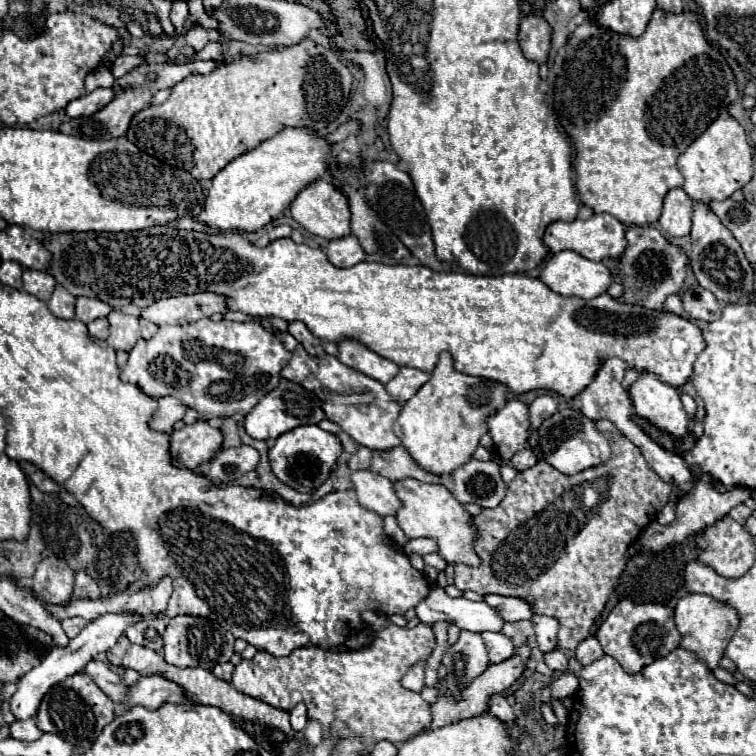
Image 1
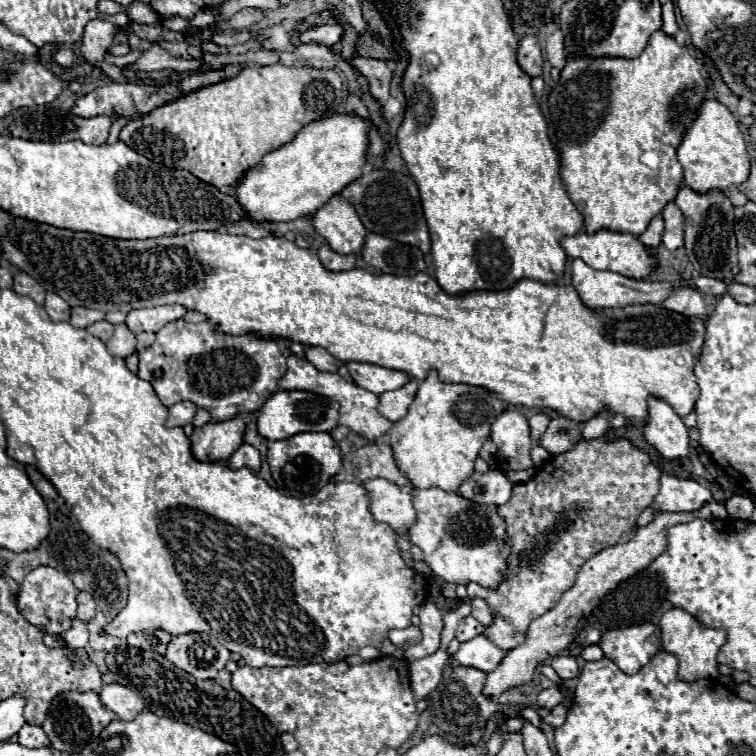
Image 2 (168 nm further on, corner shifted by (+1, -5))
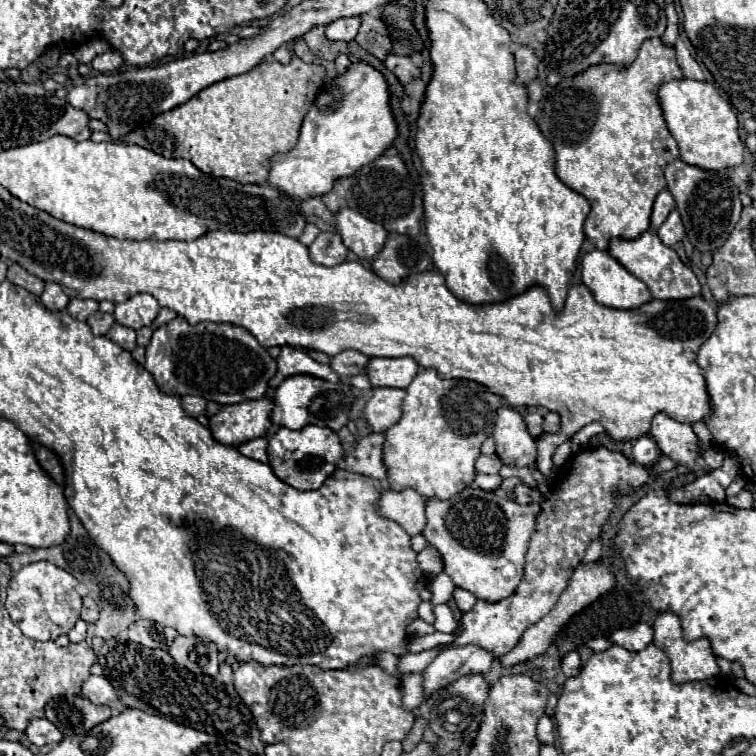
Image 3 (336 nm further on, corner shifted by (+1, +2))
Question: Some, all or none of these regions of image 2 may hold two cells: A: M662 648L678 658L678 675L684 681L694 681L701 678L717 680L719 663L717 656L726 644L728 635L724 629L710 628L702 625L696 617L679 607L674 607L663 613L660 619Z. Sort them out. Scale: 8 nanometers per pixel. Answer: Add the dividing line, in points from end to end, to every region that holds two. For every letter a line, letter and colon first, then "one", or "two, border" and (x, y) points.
A: one

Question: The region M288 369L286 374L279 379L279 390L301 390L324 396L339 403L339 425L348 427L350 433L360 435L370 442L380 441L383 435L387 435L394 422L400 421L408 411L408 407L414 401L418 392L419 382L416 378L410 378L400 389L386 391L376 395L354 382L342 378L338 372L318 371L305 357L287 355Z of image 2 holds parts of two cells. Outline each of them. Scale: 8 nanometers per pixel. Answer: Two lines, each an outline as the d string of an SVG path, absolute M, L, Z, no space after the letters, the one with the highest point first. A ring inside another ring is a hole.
M287 355L288 369L286 374L279 379L279 390L301 390L324 396L339 403L339 425L348 427L350 433L360 435L370 442L380 441L383 435L387 435L394 422L383 417L378 411L379 395L376 395L354 382L342 378L338 372L318 371L305 357Z
M410 378L400 389L386 391L379 396L378 411L389 421L400 421L408 411L408 407L414 401L418 392L419 382L416 378Z

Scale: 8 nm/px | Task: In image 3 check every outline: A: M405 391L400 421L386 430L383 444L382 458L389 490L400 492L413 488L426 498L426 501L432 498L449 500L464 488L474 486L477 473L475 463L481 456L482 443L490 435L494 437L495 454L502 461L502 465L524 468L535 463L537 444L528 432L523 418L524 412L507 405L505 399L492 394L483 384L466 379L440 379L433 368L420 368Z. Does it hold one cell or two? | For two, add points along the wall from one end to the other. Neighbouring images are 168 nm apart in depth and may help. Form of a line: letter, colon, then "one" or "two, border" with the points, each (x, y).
A: two, border (505, 404), (496, 411), (492, 434)

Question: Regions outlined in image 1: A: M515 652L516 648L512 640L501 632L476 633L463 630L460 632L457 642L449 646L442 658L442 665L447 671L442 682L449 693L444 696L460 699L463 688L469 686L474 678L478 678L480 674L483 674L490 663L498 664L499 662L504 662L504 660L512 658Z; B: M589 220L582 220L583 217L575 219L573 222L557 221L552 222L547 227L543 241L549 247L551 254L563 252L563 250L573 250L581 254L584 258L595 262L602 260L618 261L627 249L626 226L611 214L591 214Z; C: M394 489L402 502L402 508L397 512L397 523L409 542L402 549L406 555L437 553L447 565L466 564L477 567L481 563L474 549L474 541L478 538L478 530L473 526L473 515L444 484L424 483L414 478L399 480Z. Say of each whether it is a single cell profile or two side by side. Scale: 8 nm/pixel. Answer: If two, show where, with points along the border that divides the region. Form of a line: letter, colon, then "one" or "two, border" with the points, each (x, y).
A: two, border (480, 633), (480, 638), (485, 646), (490, 662)
B: one
C: two, border (409, 539), (424, 536), (430, 537), (436, 543), (436, 551)

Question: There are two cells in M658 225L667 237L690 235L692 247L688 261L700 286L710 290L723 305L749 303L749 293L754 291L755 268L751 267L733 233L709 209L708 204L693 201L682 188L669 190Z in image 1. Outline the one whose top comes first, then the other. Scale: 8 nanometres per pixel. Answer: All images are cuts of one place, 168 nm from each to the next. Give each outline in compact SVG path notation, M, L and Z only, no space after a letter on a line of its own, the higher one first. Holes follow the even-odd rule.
M674 188L667 192L658 221L659 229L667 237L690 235L693 202L693 199L682 188Z
M693 202L690 237L692 247L688 261L698 284L710 290L723 305L749 303L749 293L754 291L755 268L751 267L733 233L705 202Z

